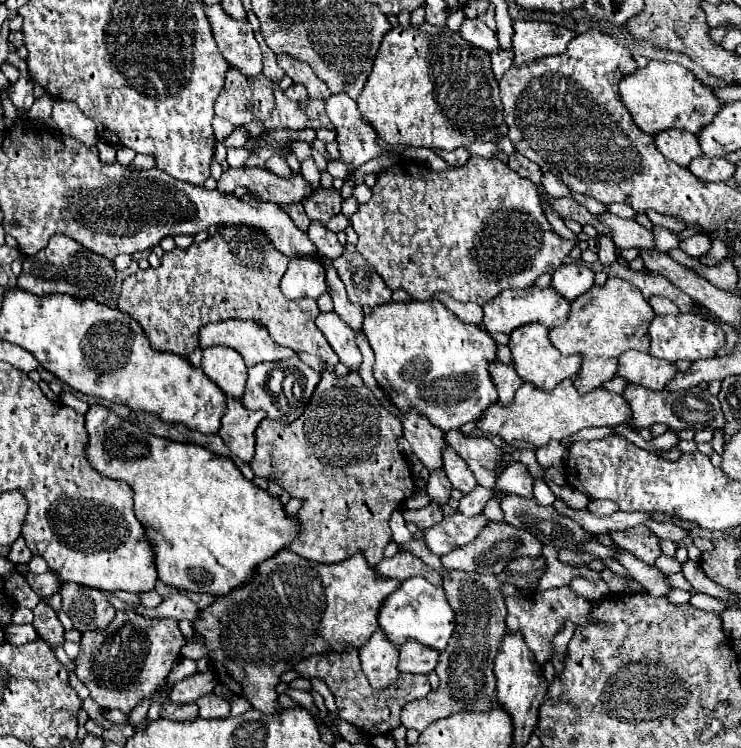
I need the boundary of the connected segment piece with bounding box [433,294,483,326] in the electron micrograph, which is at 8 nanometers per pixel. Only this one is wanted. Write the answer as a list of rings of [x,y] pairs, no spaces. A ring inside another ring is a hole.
[[[437,294],[437,296],[433,296],[433,298],[439,300],[439,302],[443,302],[449,310],[453,310],[461,322],[473,324],[473,326],[479,326],[479,324],[481,324],[481,312],[483,312],[483,310],[481,310],[479,304],[461,304],[461,302],[453,300],[451,296],[447,298],[445,294],[441,294],[441,296]]]

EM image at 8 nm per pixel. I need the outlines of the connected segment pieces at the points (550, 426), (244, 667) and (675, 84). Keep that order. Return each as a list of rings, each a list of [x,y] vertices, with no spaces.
[[[575,376],[557,384],[551,392],[543,392],[533,384],[523,382],[515,392],[515,400],[511,408],[501,406],[499,402],[487,408],[487,412],[479,420],[479,428],[489,434],[499,434],[505,442],[525,440],[539,446],[545,446],[549,440],[563,440],[583,428],[599,428],[599,426],[619,426],[631,422],[631,410],[627,408],[627,400],[621,394],[609,392],[605,388],[593,390],[589,394],[577,394]]]
[[[281,550],[275,558],[257,568],[255,578],[247,586],[237,588],[227,596],[219,596],[213,606],[203,610],[201,618],[195,620],[195,630],[205,638],[217,678],[231,692],[245,696],[255,710],[273,714],[281,710],[275,692],[279,676],[311,654],[329,648],[339,650],[343,642],[361,648],[379,628],[379,604],[395,592],[399,584],[401,582],[383,578],[375,568],[371,568],[361,552],[337,564],[313,564],[289,550]]]
[[[651,60],[649,66],[639,68],[639,72],[623,78],[619,82],[619,96],[623,104],[627,104],[627,110],[631,112],[635,124],[647,134],[679,128],[699,136],[703,124],[711,124],[711,118],[723,106],[723,102],[715,96],[713,88],[705,86],[689,70],[679,64],[667,64],[659,60]]]

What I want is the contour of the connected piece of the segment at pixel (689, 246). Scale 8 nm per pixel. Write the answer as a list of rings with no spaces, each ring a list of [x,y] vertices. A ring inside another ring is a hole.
[[[697,234],[697,236],[681,240],[679,248],[685,254],[689,254],[691,258],[701,258],[701,256],[705,256],[711,250],[711,238],[707,234]]]

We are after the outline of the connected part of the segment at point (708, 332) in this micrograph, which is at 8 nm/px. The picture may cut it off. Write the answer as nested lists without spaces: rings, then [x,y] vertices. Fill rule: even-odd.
[[[679,314],[675,316],[655,316],[655,320],[649,326],[651,336],[651,356],[661,360],[701,360],[717,356],[717,350],[725,344],[725,334],[721,328],[713,326],[705,318],[693,316],[693,314]]]

